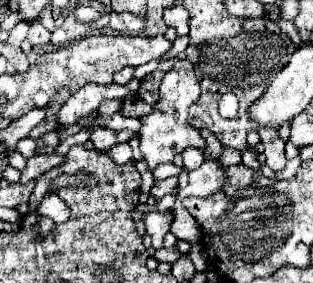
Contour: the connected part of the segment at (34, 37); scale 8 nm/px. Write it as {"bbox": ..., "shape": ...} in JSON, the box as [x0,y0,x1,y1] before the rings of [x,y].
{"bbox":[27,23,51,45],"shape":[[[33,23],[29,27],[29,35],[27,35],[31,45],[47,45],[51,39],[51,31],[47,31],[41,23]]]}

